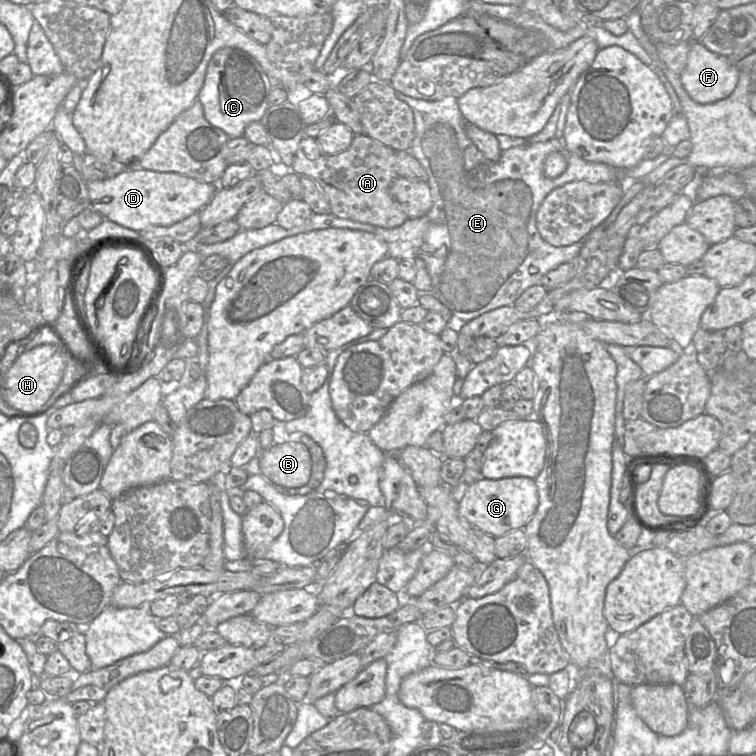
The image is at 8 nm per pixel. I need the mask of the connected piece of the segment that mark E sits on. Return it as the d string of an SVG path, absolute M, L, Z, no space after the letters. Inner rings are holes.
M395 90L395 96L410 106L414 115L414 138L409 152L419 161L427 173L427 183L430 188L433 204L429 212L416 219L407 219L401 226L387 229L371 224L360 223L349 219L341 219L330 214L315 214L300 226L285 229L277 223L261 229L240 230L232 238L219 243L203 244L196 242L195 237L189 243L182 243L185 249L196 250L202 259L212 254L220 255L228 260L227 267L213 280L208 281L208 294L203 303L205 309L205 321L201 331L195 338L198 346L197 361L201 368L201 376L189 386L179 386L172 393L162 398L162 405L166 408L171 420L179 425L187 412L201 400L205 399L207 388L206 368L209 361L208 352L208 318L218 283L230 272L234 264L252 250L263 248L275 242L301 233L328 228L343 228L366 231L384 240L388 246L387 256L400 260L414 260L421 258L427 267L431 278L431 289L420 294L430 294L448 308L456 320L466 323L486 312L503 306L513 305L522 293L533 285L541 285L542 277L559 265L574 260L582 247L583 241L578 241L569 246L555 247L547 243L539 234L536 227L536 213L544 198L555 188L573 181L619 182L625 183L624 193L620 202L611 214L603 222L605 226L611 225L618 217L620 211L639 192L635 190L632 180L641 180L663 162L674 155L661 153L654 159L643 159L635 167L628 170L619 170L601 162L588 162L577 155L566 151L561 139L554 138L557 122L561 112L560 102L553 111L543 129L527 139L525 145L515 145L501 151L498 161L487 159L481 151L468 138L465 127L466 120L458 107L458 101L454 97L445 97L436 101L427 101L406 96ZM552 152L562 153L567 161L567 168L560 176L548 178L543 173L545 158Z

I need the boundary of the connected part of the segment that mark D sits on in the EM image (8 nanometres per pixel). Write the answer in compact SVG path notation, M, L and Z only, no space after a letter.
M143 168L129 169L112 178L87 181L90 207L100 213L103 219L111 220L134 231L141 231L148 226L171 226L200 212L214 196L217 185L175 172L156 172Z

